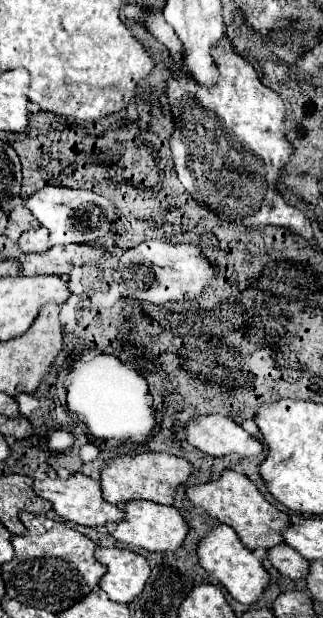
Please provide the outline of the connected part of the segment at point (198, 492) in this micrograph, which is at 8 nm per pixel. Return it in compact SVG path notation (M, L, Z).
M224 470L220 480L212 480L212 482L198 484L198 486L188 486L186 496L196 506L202 506L212 518L234 528L240 542L250 550L256 550L256 548L270 550L272 546L284 542L282 530L290 524L288 514L276 510L276 506L272 506L268 500L264 500L264 496L258 492L258 488L240 472Z

